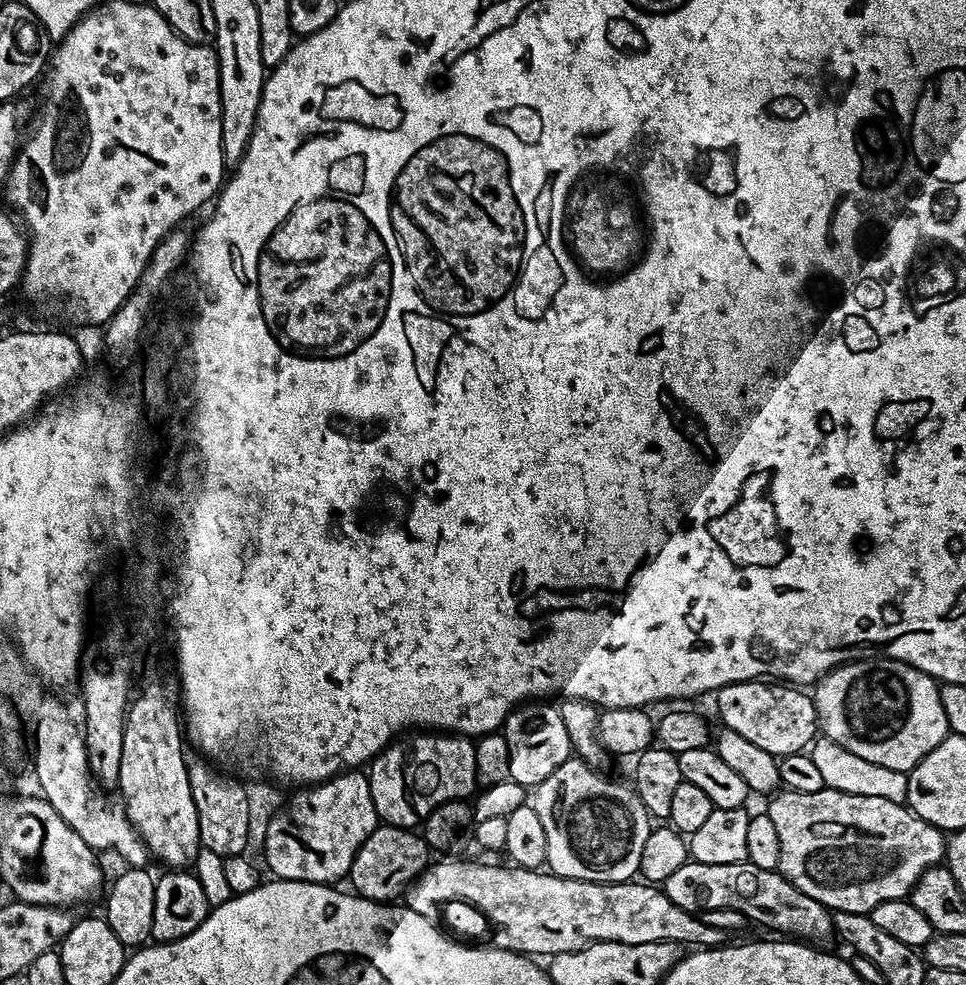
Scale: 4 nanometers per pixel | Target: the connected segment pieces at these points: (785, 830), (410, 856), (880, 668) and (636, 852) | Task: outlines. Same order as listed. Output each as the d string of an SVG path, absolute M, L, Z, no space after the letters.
M833 788L817 792L780 790L771 797L766 815L778 830L780 867L778 871L802 894L810 894L832 912L870 914L874 906L891 900L903 900L928 868L945 859L946 836L939 828L918 818L912 809L889 802L886 798L866 798L862 794L846 794Z
M393 824L377 826L374 834L362 842L348 871L347 879L352 880L351 891L366 900L395 901L412 881L424 873L430 863L428 855L430 849L423 835L406 828L395 828Z
M865 658L837 664L832 671L816 681L811 698L816 703L816 719L823 735L838 746L846 746L850 754L866 758L866 762L878 762L878 766L890 766L890 770L911 772L938 742L942 742L950 729L946 722L946 710L942 710L941 685L922 670L906 662L887 658Z
M570 758L562 762L562 766L546 778L546 782L531 789L532 809L538 818L542 818L542 826L546 830L547 867L552 875L599 884L623 884L639 873L642 849L646 847L646 838L654 827L653 817L631 783L623 784L604 775L608 774L593 768L586 761Z

